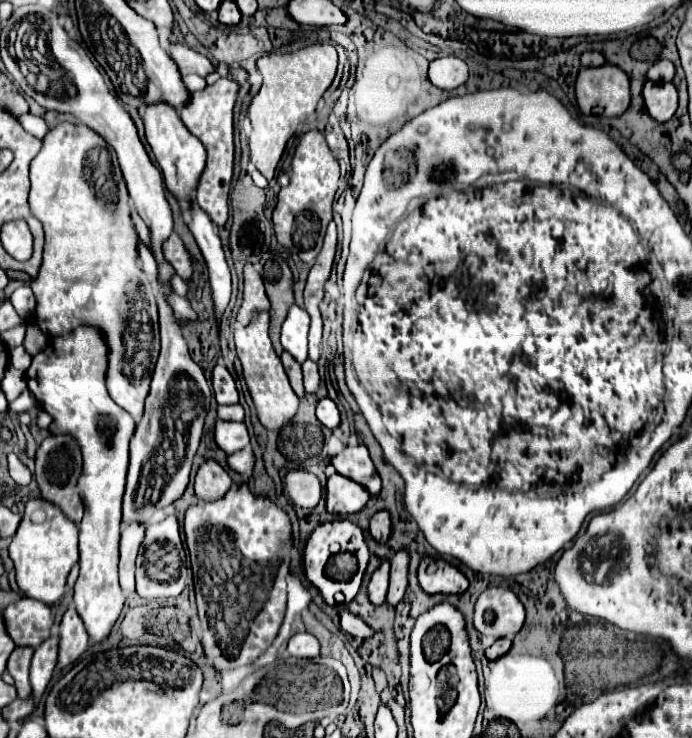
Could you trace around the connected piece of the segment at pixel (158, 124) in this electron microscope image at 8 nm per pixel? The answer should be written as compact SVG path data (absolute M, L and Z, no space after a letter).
M151 103L151 107L145 107L145 137L151 145L151 151L155 155L157 165L161 167L161 173L165 177L165 187L181 201L189 201L195 195L195 187L199 181L199 175L205 167L205 149L195 139L183 121L179 119L179 113L173 107L167 107L167 103Z

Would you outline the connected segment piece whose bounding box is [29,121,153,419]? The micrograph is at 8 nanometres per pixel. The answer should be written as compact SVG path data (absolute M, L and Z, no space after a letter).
M63 121L43 137L43 147L39 155L31 161L31 193L29 193L31 215L35 215L43 223L43 229L47 231L43 265L39 269L39 275L31 283L33 293L37 297L35 323L41 327L43 333L49 335L65 335L83 323L99 327L105 333L109 345L109 369L107 369L109 395L133 419L141 419L147 391L151 385L153 367L147 367L143 375L127 375L127 371L123 371L123 359L127 359L127 347L123 347L123 335L127 329L127 315L131 315L129 301L131 295L135 295L135 291L139 289L139 283L143 283L143 271L135 265L137 235L135 229L131 227L129 207L111 205L109 201L99 199L95 195L93 185L89 185L89 181L85 179L87 155L95 147L101 149L107 147L105 139L99 133L91 131L83 123Z

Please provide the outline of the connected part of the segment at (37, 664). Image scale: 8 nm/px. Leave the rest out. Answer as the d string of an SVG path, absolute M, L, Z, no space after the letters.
M49 637L47 641L43 641L35 649L35 655L33 655L33 661L31 661L29 681L31 681L31 687L33 687L35 703L39 703L47 683L51 681L55 663L57 663L57 637Z

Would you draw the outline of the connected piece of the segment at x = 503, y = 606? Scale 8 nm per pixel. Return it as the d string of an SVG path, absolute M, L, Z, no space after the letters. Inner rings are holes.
M491 587L481 593L475 605L475 627L485 637L513 637L519 633L521 625L525 621L525 609L517 595L509 589ZM493 611L495 619L489 623L485 619L485 613Z

